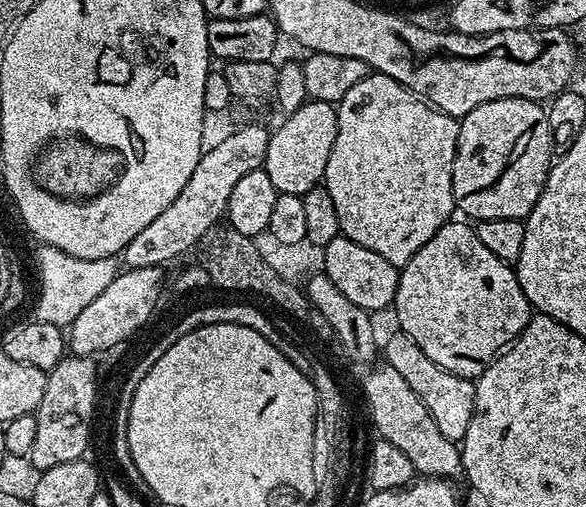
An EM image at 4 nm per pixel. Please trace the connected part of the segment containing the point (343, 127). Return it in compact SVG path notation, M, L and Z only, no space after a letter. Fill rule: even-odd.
M372 72L368 79L358 82L358 86L354 86L354 90L347 92L346 98L342 98L339 102L336 117L338 118L338 134L334 138L334 150L330 150L330 162L326 162L326 174L322 181L322 187L327 190L330 198L334 201L334 210L338 214L340 231L346 238L358 242L358 246L366 246L370 250L374 250L374 254L382 254L386 258L386 262L402 266L410 256L416 253L417 248L424 245L425 240L432 237L433 232L437 232L442 224L449 223L448 208L453 207L450 170L454 166L454 158L456 157L457 121L440 109L433 108L417 93L412 92L409 88L402 88L397 80L392 80L381 72Z

